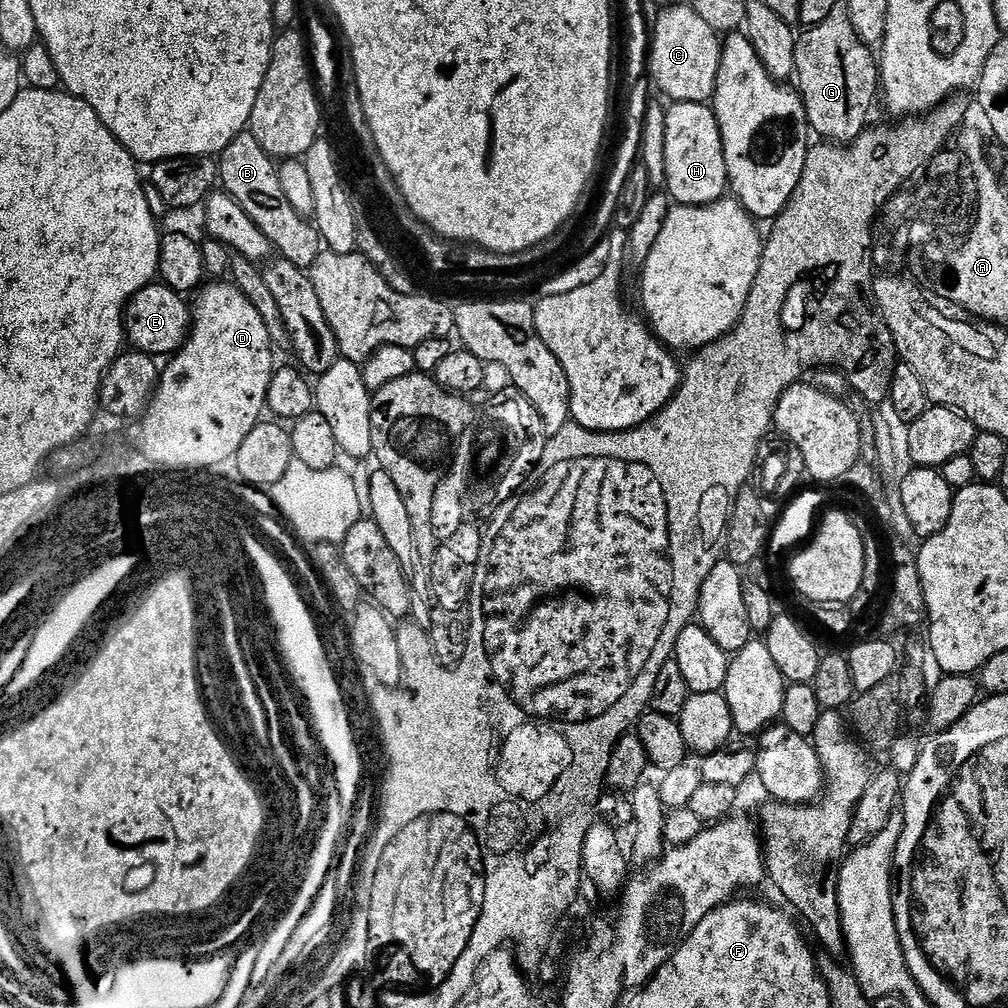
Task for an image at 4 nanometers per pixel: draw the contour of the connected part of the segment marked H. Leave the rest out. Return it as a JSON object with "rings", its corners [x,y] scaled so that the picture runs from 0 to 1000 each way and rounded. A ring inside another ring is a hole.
{"rings":[[[670,100],[660,115],[660,189],[672,203],[706,202],[721,189],[722,170],[711,117],[702,103]]]}

